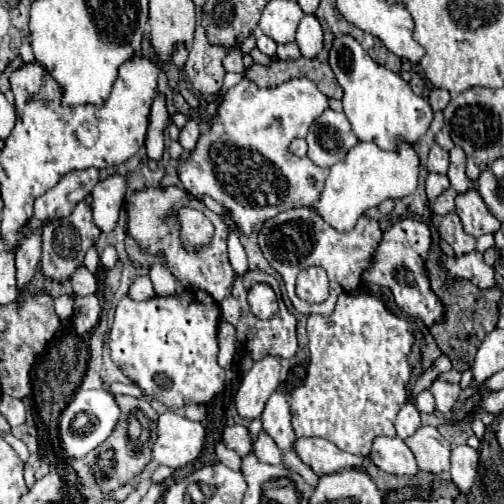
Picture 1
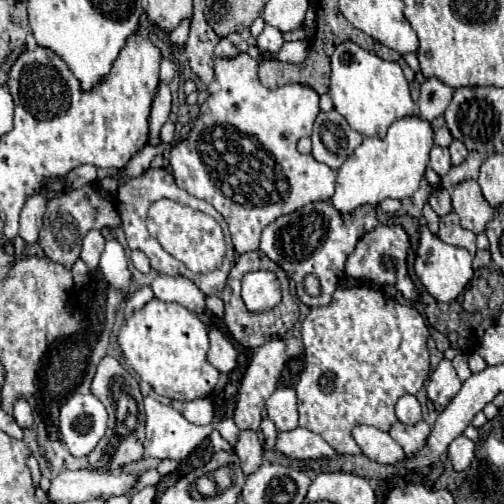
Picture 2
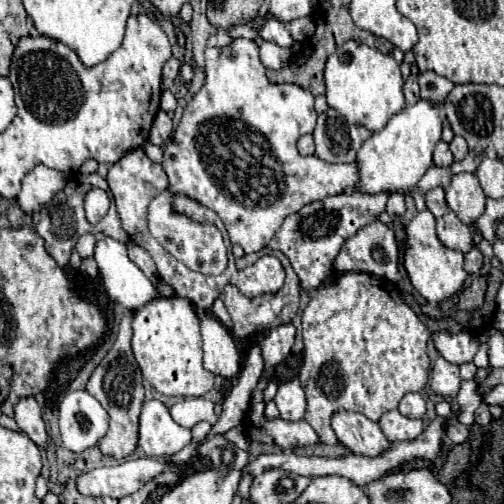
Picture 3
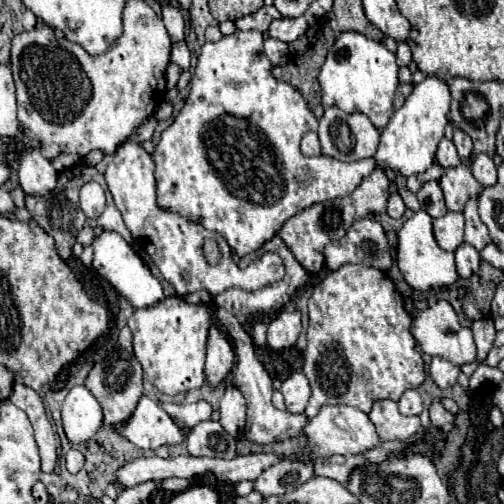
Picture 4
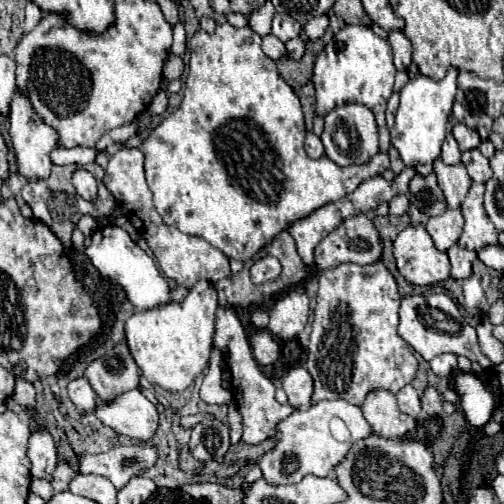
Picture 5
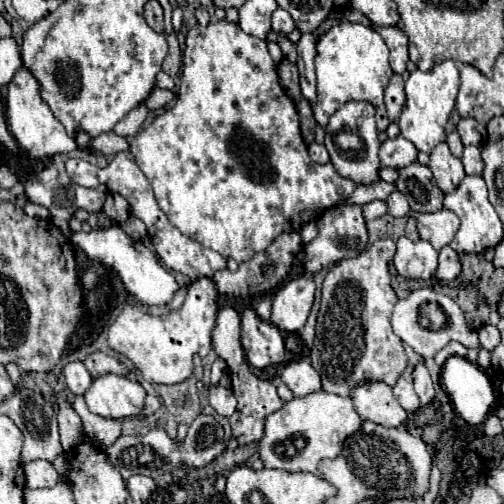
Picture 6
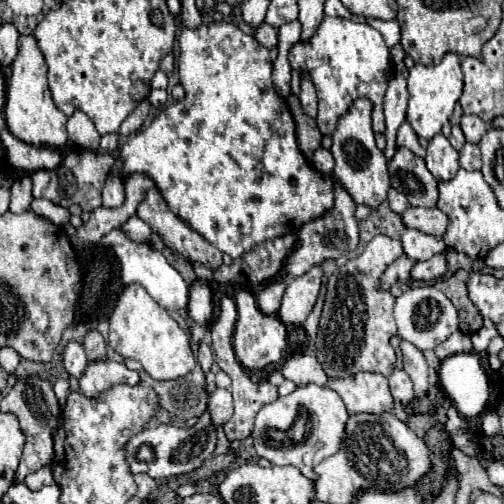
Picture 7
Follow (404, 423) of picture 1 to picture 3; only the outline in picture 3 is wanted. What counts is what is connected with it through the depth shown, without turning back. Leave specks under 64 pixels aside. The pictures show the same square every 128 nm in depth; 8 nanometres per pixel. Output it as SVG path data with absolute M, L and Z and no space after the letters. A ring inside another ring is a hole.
M410 392L410 394L406 394L406 396L400 400L398 410L400 410L402 416L422 418L424 412L426 412L426 402L424 402L424 398L422 398L418 392Z

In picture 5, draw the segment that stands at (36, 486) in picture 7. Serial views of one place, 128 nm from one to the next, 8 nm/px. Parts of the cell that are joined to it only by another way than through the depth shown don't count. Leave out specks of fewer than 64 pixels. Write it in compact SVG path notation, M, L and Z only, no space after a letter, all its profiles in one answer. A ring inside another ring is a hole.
M44 428L40 432L32 432L30 446L28 446L28 458L32 462L30 474L32 478L42 478L52 482L52 474L56 468L56 446L50 432Z

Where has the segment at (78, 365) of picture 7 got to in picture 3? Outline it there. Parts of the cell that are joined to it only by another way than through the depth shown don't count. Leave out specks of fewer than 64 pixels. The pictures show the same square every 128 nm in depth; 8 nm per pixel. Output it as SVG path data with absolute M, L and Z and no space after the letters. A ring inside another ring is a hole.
M86 390L68 392L58 406L60 436L68 450L82 452L94 446L108 428L108 414Z

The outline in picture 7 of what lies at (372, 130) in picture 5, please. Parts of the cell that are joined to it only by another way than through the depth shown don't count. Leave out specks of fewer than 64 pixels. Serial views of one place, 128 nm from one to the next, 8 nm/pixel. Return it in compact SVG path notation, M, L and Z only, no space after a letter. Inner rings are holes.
M364 98L356 100L352 104L352 108L348 110L348 114L344 114L340 118L338 128L332 134L334 144L332 144L330 152L336 160L334 176L338 178L342 188L352 196L352 200L356 204L364 204L364 206L374 210L386 200L386 194L388 194L388 188L390 188L390 178L388 178L386 156L376 148L376 142L374 142L370 114L372 114L370 100L364 100Z

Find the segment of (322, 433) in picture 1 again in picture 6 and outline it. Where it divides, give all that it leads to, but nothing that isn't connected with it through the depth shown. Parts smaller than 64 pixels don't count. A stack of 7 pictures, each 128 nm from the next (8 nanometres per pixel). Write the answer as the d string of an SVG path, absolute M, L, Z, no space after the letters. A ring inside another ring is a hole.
M390 238L376 240L368 246L360 256L340 260L330 268L322 284L322 304L318 312L316 324L316 340L312 348L312 366L322 376L322 388L326 392L334 392L338 396L348 396L348 392L362 382L368 380L382 380L388 386L394 386L402 370L406 368L406 354L402 348L402 340L394 334L390 316L392 308L398 302L392 286L390 286L390 270L388 262L396 254L396 242Z

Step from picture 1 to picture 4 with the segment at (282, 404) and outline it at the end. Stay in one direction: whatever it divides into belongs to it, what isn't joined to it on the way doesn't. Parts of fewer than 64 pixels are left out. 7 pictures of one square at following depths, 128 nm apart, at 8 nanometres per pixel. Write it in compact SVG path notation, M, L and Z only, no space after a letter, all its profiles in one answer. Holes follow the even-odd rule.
M294 372L290 374L280 388L284 402L286 402L286 410L290 412L304 412L308 398L310 398L310 384L308 378L302 372Z

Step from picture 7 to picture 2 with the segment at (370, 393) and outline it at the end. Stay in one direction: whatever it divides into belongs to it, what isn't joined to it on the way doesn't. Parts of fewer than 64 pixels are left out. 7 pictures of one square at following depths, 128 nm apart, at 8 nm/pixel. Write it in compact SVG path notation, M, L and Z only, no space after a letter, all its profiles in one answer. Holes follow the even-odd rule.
M420 420L420 422L416 422L416 424L394 422L394 424L390 426L390 430L388 430L388 434L404 448L406 454L412 454L412 452L416 452L418 448L422 448L422 446L424 446L424 440L426 440L426 436L428 436L428 432L430 432L430 426L428 426L424 420Z

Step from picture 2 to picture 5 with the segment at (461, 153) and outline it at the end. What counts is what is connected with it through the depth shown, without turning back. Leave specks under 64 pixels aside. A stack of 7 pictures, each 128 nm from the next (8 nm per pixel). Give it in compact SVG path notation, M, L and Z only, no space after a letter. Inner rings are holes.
M454 122L452 134L456 136L456 140L458 140L462 152L472 150L472 148L478 148L478 144L480 144L480 136L478 136L478 132L476 132L474 128L468 128L464 122Z

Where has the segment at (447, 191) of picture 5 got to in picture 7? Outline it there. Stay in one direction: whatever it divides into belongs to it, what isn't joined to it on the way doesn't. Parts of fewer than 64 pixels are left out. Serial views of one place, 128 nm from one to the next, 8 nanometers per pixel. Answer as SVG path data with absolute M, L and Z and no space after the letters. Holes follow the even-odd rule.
M442 132L436 134L432 140L428 140L426 166L438 182L450 180L460 168L458 152L452 148L452 144L448 142L448 138Z

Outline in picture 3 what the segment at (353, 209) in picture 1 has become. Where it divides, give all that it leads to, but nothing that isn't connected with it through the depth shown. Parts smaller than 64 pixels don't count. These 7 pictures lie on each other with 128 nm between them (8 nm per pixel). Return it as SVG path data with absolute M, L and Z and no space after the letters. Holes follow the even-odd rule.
M420 98L416 104L406 106L400 114L394 114L384 130L374 132L360 148L360 156L356 160L360 168L360 180L356 184L362 192L408 192L416 186L416 182L426 174L426 170L434 164L432 152L436 142L442 138L442 120L440 120L440 104L434 100Z

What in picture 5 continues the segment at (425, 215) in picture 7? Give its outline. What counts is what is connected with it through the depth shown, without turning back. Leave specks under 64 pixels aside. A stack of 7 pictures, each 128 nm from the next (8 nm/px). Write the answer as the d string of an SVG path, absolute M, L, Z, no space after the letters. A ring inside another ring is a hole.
M448 208L444 214L432 216L426 222L426 230L432 236L434 246L442 252L446 252L452 244L458 242L462 234L462 226L464 226L464 218L458 208Z

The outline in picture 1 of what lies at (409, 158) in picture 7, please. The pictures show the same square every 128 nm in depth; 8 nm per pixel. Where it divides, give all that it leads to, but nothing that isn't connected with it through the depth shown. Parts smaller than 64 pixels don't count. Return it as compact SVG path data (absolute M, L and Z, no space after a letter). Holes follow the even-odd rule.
M448 188L444 190L432 204L432 210L438 214L438 216L446 216L450 212L454 212L454 198L456 198L456 190L454 188Z

